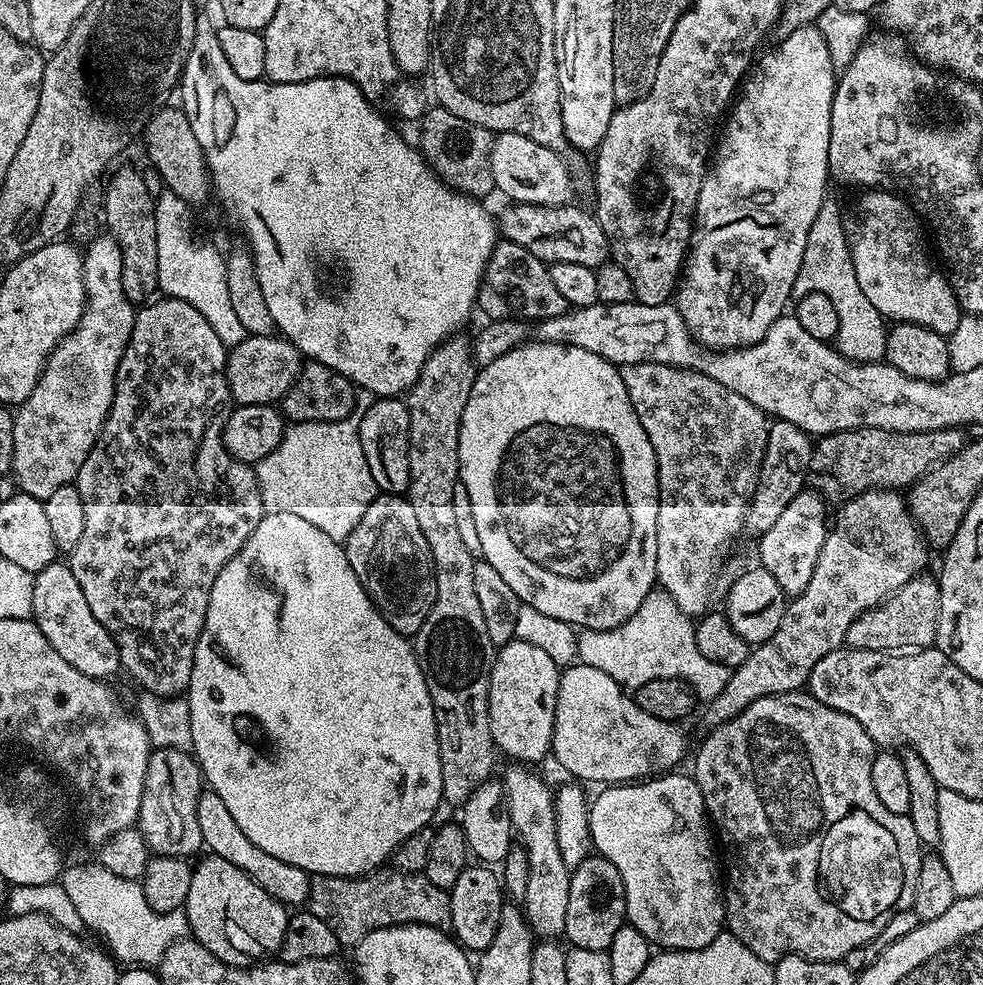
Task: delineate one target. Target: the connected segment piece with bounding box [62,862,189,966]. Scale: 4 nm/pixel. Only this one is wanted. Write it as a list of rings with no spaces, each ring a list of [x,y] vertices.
[[[98,862],[65,867],[62,872],[64,896],[72,903],[76,916],[88,928],[93,928],[106,945],[107,951],[124,966],[156,966],[175,940],[189,935],[188,919],[183,911],[159,912],[146,902],[140,880],[118,878]]]

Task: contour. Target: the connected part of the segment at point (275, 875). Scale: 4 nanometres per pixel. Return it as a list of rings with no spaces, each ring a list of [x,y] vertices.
[[[204,790],[200,793],[198,802],[198,826],[202,829],[202,838],[204,839],[204,848],[209,853],[218,858],[226,858],[226,862],[231,862],[238,866],[258,886],[266,890],[278,901],[279,904],[287,906],[289,909],[296,910],[301,906],[307,905],[310,886],[312,885],[312,876],[306,870],[298,866],[290,866],[290,862],[282,862],[282,858],[274,858],[274,854],[266,854],[266,850],[261,850],[259,846],[254,846],[246,834],[242,834],[238,822],[230,818],[230,810],[226,810],[222,798],[211,790]]]

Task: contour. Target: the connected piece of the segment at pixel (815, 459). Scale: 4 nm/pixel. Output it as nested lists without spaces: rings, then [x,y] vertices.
[[[848,428],[844,432],[819,437],[813,445],[809,472],[809,485],[829,499],[843,502],[851,497],[873,490],[904,490],[920,480],[931,468],[945,464],[954,454],[964,449],[965,433],[958,428],[943,428],[929,432],[895,432],[881,428]]]

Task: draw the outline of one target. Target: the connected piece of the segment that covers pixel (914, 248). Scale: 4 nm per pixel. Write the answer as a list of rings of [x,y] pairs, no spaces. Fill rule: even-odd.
[[[868,190],[863,195],[861,212],[856,220],[847,221],[846,229],[854,273],[864,294],[875,310],[889,321],[926,326],[939,336],[952,336],[954,330],[958,330],[962,309],[948,287],[947,275],[932,265],[924,249],[925,229],[921,217],[895,192]]]

